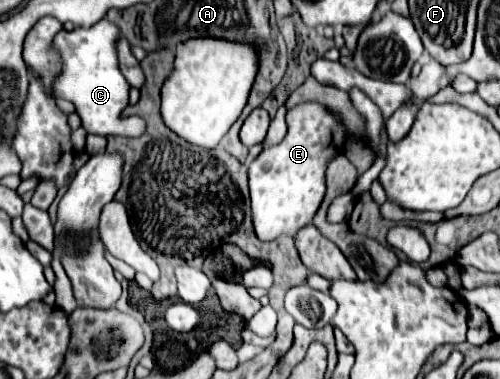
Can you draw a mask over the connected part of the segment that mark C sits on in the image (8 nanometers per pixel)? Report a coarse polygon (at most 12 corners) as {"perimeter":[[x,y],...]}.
{"perimeter":[[107,18],[61,30],[53,96],[73,102],[89,134],[135,138],[121,118],[129,84]]}

